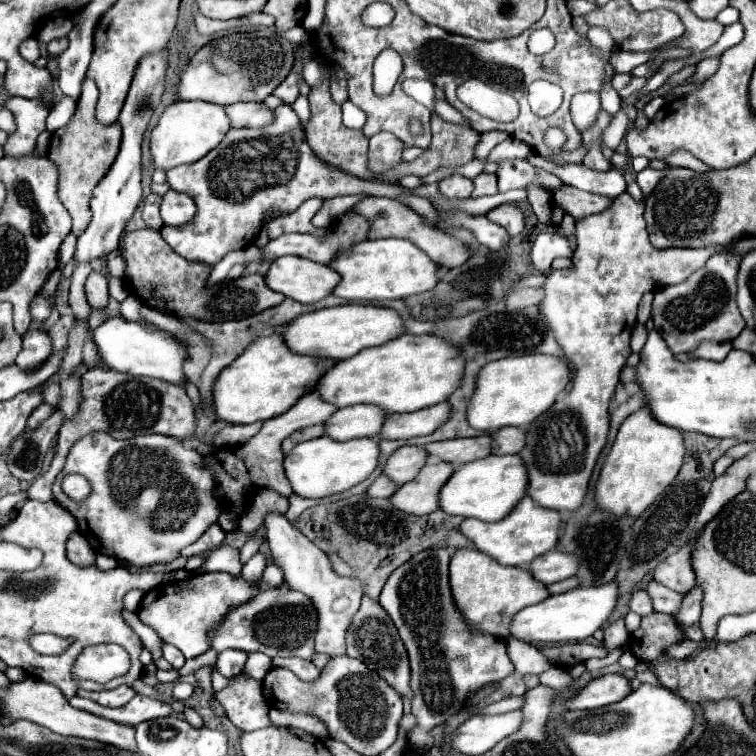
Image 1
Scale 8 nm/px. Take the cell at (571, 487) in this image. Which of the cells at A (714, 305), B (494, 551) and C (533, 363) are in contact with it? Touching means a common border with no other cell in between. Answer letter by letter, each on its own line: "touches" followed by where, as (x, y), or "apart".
A: touches (690, 274)
B: touches (543, 506)
C: touches (547, 409)

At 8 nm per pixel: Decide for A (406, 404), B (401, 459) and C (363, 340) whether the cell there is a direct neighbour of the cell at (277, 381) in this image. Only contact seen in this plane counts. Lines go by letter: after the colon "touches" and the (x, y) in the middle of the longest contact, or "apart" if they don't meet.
A: touches (321, 375)
B: apart
C: touches (303, 354)

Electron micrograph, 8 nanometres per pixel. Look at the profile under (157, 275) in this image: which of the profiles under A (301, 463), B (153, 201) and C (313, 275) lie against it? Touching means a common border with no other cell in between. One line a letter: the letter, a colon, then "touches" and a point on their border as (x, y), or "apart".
A: apart
B: touches (153, 228)
C: touches (271, 288)

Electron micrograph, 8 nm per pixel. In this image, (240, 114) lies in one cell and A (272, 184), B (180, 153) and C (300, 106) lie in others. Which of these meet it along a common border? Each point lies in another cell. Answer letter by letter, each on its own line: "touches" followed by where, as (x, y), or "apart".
A: touches (256, 127)
B: touches (227, 116)
C: apart

